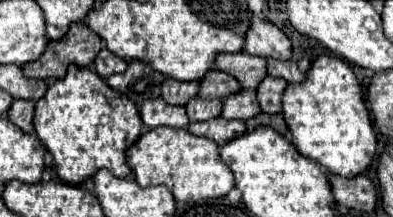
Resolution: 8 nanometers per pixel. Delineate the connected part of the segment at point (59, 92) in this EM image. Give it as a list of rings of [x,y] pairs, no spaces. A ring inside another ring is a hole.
[[[70,67],[64,79],[56,79],[48,85],[46,95],[36,103],[34,113],[34,129],[40,141],[46,145],[46,149],[52,153],[56,163],[56,173],[64,183],[80,185],[86,179],[90,179],[98,169],[108,169],[116,177],[128,177],[132,173],[128,161],[126,161],[126,149],[134,145],[142,133],[142,119],[138,113],[138,107],[130,99],[114,97],[114,89],[106,85],[98,73],[90,69]]]

